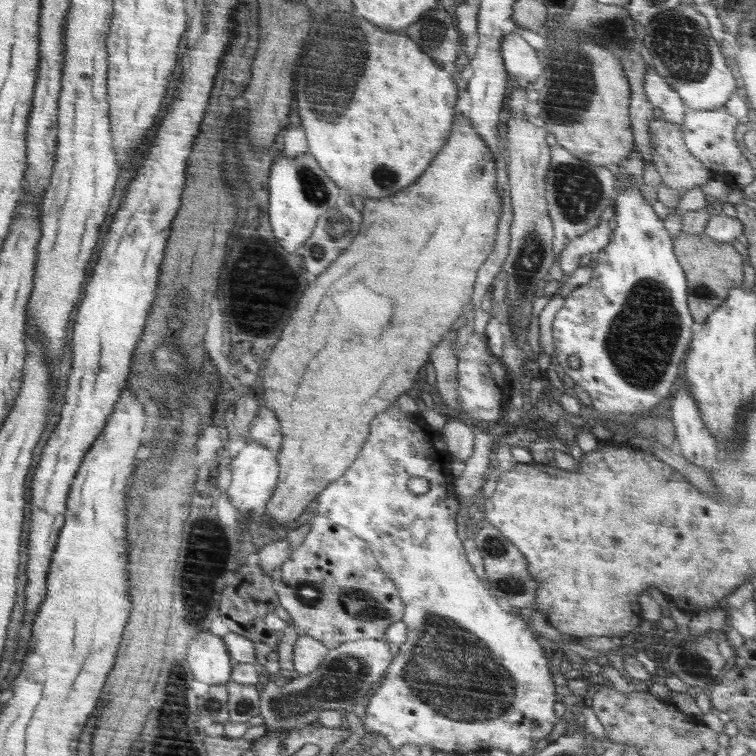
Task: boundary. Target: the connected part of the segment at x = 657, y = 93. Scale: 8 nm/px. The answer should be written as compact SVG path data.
M645 66L645 68L647 73L645 74L644 90L648 102L652 103L661 118L682 128L687 106L681 99L681 95L668 86L668 82L657 73L654 66Z

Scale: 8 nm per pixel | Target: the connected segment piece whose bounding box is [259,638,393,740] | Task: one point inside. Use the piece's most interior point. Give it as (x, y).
(348, 672)

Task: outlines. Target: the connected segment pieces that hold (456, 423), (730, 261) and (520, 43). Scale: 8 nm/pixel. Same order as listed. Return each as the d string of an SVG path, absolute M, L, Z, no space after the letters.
M449 417L441 430L442 439L448 445L448 451L453 457L465 463L471 457L474 448L472 425L469 420Z
M681 231L678 237L674 239L674 248L678 248L678 259L682 260L681 268L686 268L685 276L690 276L690 312L694 312L694 320L698 324L704 325L706 320L717 311L719 307L725 304L729 299L730 292L737 287L742 287L744 282L744 270L742 270L742 256L732 248L732 243L717 242L704 232L701 234L691 234Z
M515 32L502 39L501 56L507 72L526 82L535 83L544 70L541 55Z

